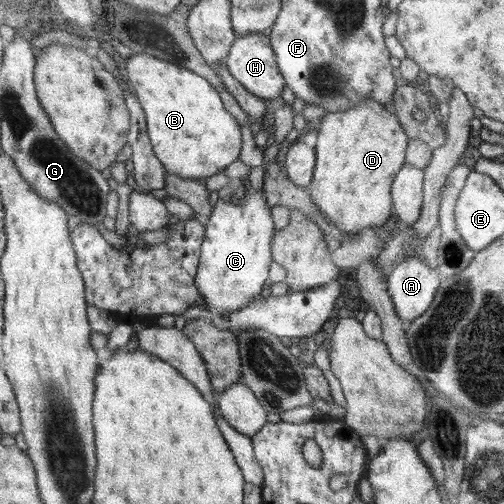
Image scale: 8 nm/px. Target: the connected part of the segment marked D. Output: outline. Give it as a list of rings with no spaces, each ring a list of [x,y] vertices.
[[[363,98],[360,106],[340,113],[327,113],[319,121],[317,143],[315,146],[315,169],[313,179],[307,186],[313,203],[323,213],[329,225],[333,228],[355,234],[365,228],[381,227],[390,218],[391,186],[396,173],[405,163],[405,152],[409,143],[409,136],[402,129],[400,121],[394,114],[390,114],[385,106],[372,100]]]

